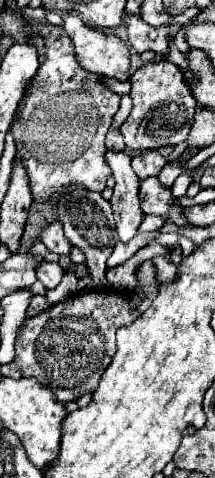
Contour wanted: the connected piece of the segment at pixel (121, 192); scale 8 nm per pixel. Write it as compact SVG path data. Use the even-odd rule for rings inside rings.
M106 152L106 162L112 168L112 176L116 178L114 186L114 196L110 200L114 218L116 218L116 230L120 236L120 242L130 242L138 226L142 222L142 212L140 212L140 200L138 200L138 176L134 174L130 166L130 154L126 152Z

